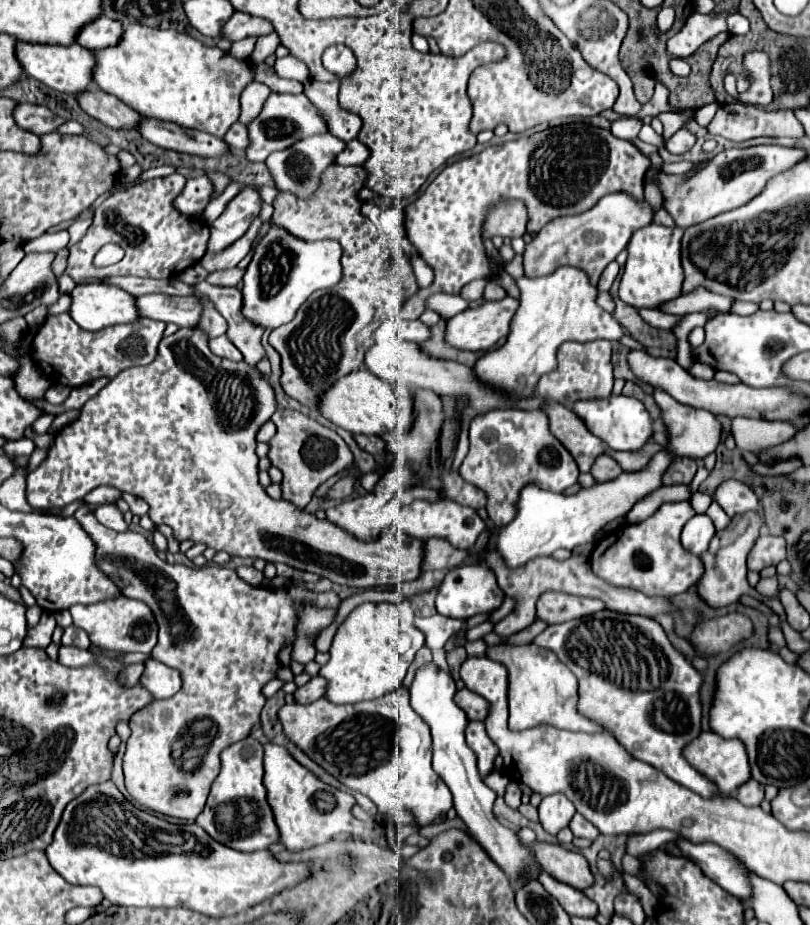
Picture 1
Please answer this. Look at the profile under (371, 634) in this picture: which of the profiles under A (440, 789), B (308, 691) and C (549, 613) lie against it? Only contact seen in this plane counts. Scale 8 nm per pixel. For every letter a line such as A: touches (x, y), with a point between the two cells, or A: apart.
A: touches (349, 703)
B: touches (327, 682)
C: apart

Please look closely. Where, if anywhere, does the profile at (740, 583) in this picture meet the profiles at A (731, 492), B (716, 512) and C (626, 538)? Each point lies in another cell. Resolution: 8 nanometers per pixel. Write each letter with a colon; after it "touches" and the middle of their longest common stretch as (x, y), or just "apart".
A: touches (747, 512)
B: touches (726, 527)
C: touches (703, 569)

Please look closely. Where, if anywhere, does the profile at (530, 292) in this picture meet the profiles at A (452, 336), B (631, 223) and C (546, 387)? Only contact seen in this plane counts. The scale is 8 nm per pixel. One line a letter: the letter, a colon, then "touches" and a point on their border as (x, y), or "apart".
A: touches (513, 316)
B: touches (561, 266)
C: touches (557, 350)

